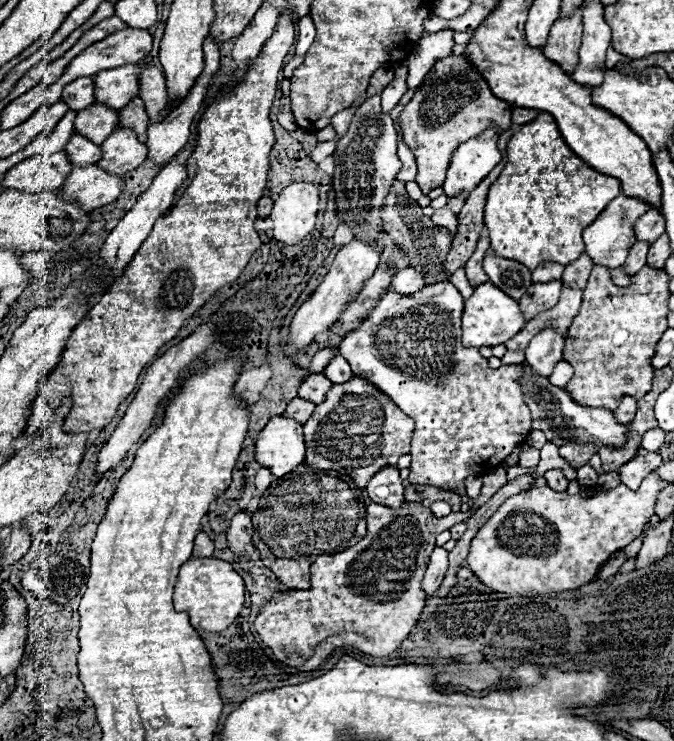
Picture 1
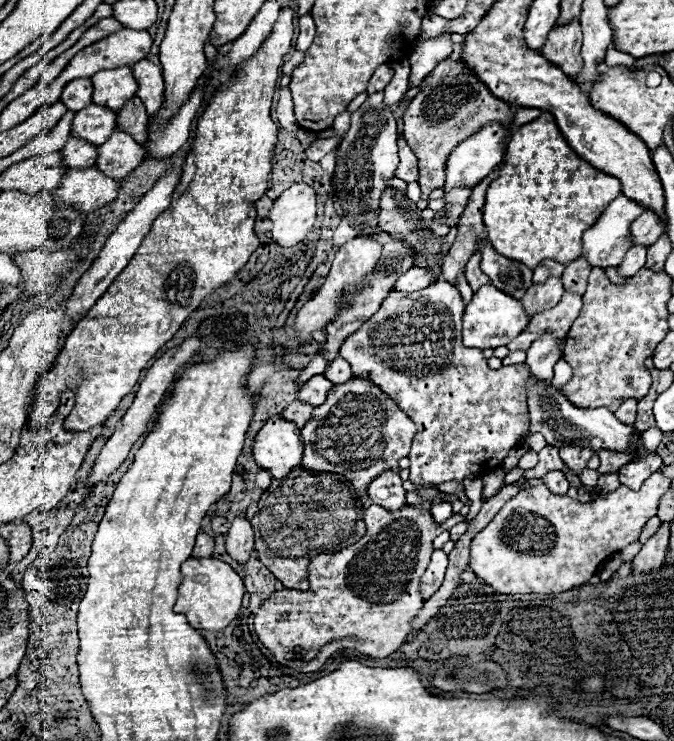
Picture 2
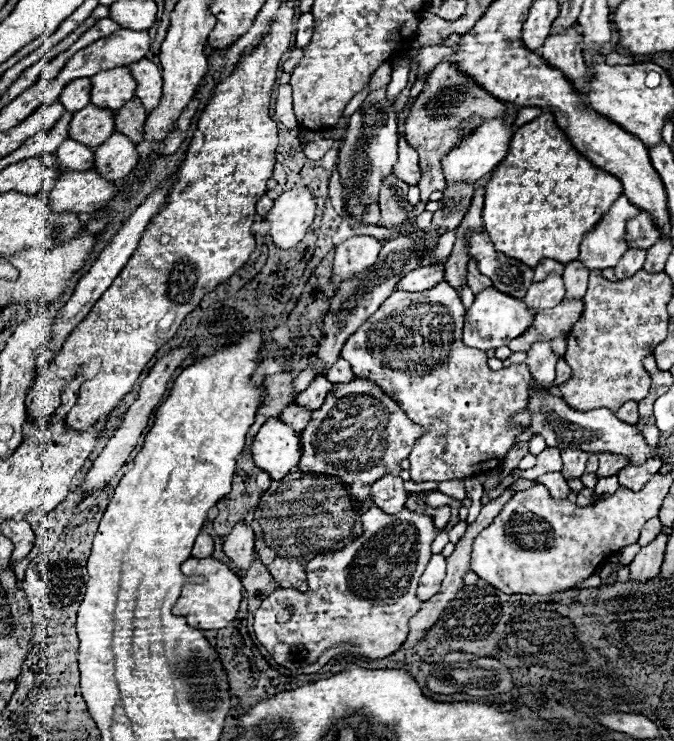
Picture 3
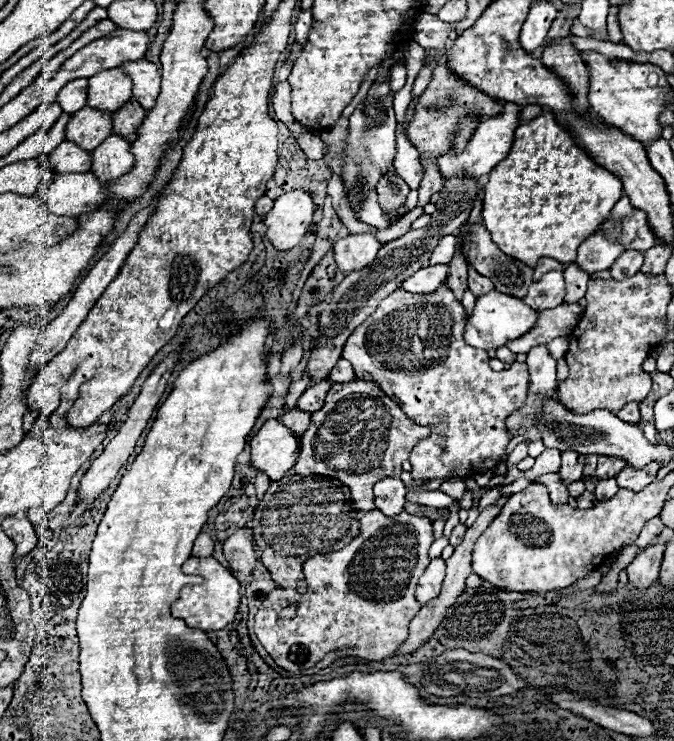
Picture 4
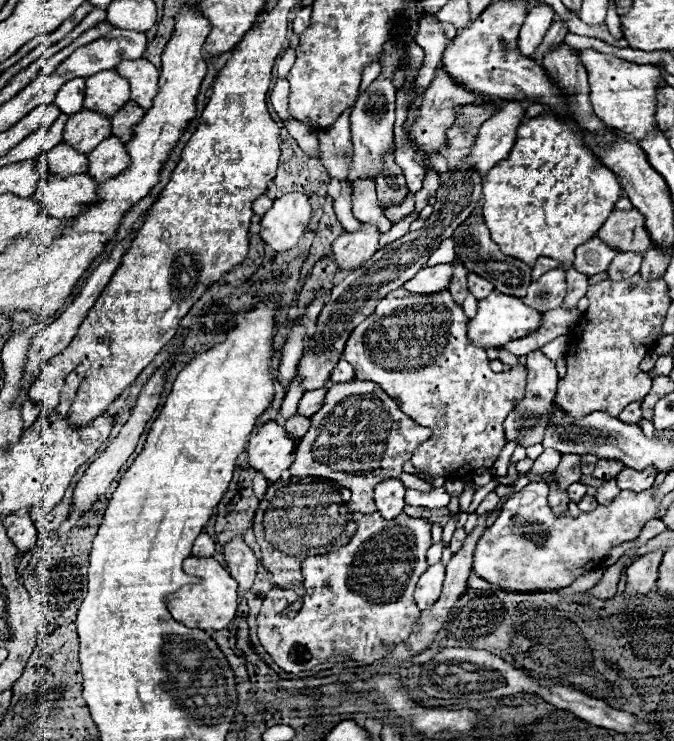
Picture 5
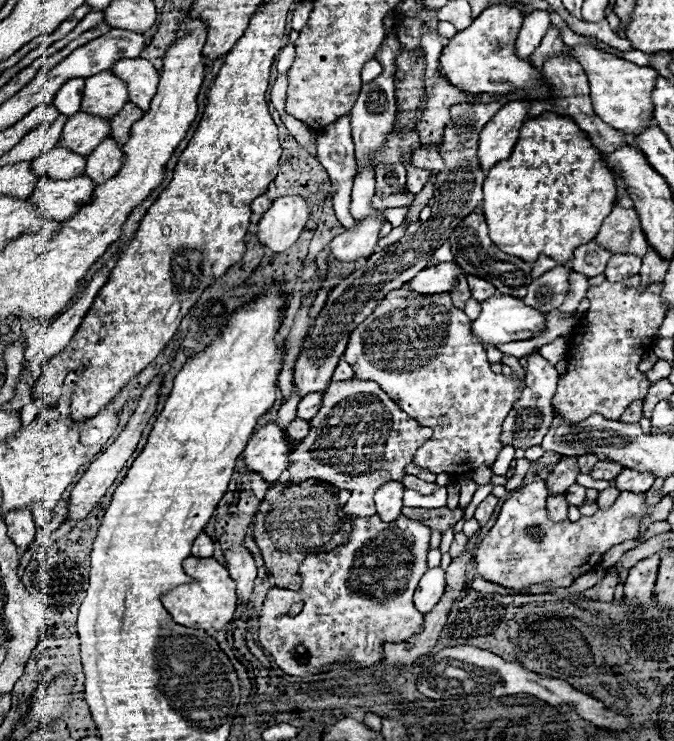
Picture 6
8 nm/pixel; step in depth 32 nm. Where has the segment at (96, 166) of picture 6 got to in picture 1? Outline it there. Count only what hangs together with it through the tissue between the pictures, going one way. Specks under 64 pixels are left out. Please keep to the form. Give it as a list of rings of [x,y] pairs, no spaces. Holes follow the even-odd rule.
[[[130,128],[114,130],[102,142],[102,152],[104,156],[98,164],[114,174],[126,174],[146,160],[146,144],[138,142]]]

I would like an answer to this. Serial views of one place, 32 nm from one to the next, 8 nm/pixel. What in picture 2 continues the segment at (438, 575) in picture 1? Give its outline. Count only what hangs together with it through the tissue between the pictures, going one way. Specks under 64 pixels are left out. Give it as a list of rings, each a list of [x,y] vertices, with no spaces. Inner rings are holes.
[[[434,550],[432,552],[432,560],[422,576],[422,582],[420,582],[420,592],[424,596],[424,600],[428,600],[442,584],[444,580],[444,572],[446,572],[446,566],[448,566],[448,556],[444,550]]]

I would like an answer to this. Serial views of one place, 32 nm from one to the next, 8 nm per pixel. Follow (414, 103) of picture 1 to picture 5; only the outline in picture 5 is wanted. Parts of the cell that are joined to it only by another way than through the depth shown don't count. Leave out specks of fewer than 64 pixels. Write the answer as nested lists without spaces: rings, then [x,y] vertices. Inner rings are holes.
[[[440,66],[436,70],[436,76],[434,76],[432,84],[422,94],[422,102],[418,106],[416,120],[408,128],[408,134],[416,142],[418,150],[422,150],[422,152],[426,152],[426,156],[430,156],[430,154],[440,154],[448,146],[446,132],[452,128],[452,122],[456,120],[456,112],[458,112],[458,108],[462,108],[462,104],[476,104],[476,106],[482,106],[482,108],[490,108],[494,102],[484,98],[482,94],[476,94],[476,92],[464,88],[462,84],[454,82],[452,76]],[[428,166],[422,188],[420,188],[420,192],[416,192],[416,210],[422,210],[428,204],[428,200],[436,194],[438,188],[440,188],[440,174]]]

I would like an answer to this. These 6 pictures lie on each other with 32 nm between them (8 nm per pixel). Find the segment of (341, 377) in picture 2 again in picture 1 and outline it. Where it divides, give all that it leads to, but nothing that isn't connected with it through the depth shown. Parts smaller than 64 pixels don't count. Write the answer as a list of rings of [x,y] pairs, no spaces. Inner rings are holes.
[[[340,354],[326,364],[326,368],[324,368],[322,374],[328,376],[328,380],[334,384],[342,384],[342,382],[347,382],[348,378],[354,376],[352,370],[350,370],[350,364]]]

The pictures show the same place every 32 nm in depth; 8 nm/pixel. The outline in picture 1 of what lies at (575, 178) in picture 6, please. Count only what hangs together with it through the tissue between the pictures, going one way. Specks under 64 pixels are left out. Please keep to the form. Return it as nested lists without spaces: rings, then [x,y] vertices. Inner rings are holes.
[[[540,114],[532,122],[524,124],[508,142],[508,164],[500,178],[490,186],[484,226],[490,230],[492,250],[500,258],[516,260],[530,270],[538,268],[542,262],[570,264],[584,252],[582,232],[598,218],[598,214],[620,194],[620,182],[612,176],[604,176],[580,160],[564,142],[558,126],[550,114]]]

